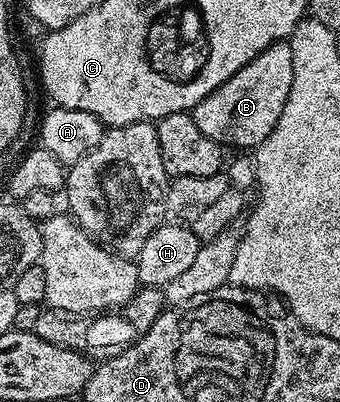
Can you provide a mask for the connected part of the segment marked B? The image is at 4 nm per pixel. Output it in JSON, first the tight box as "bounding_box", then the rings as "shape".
{"bounding_box":[191,42,292,149],"shape":[[[287,42],[271,45],[267,50],[260,52],[254,60],[247,62],[243,70],[227,78],[223,86],[211,90],[207,98],[200,100],[191,109],[195,126],[199,126],[199,130],[203,130],[207,138],[211,138],[226,149],[257,149],[269,137],[271,130],[275,130],[275,122],[279,122],[279,114],[283,114],[287,94],[291,94],[292,77],[291,46]]]}

